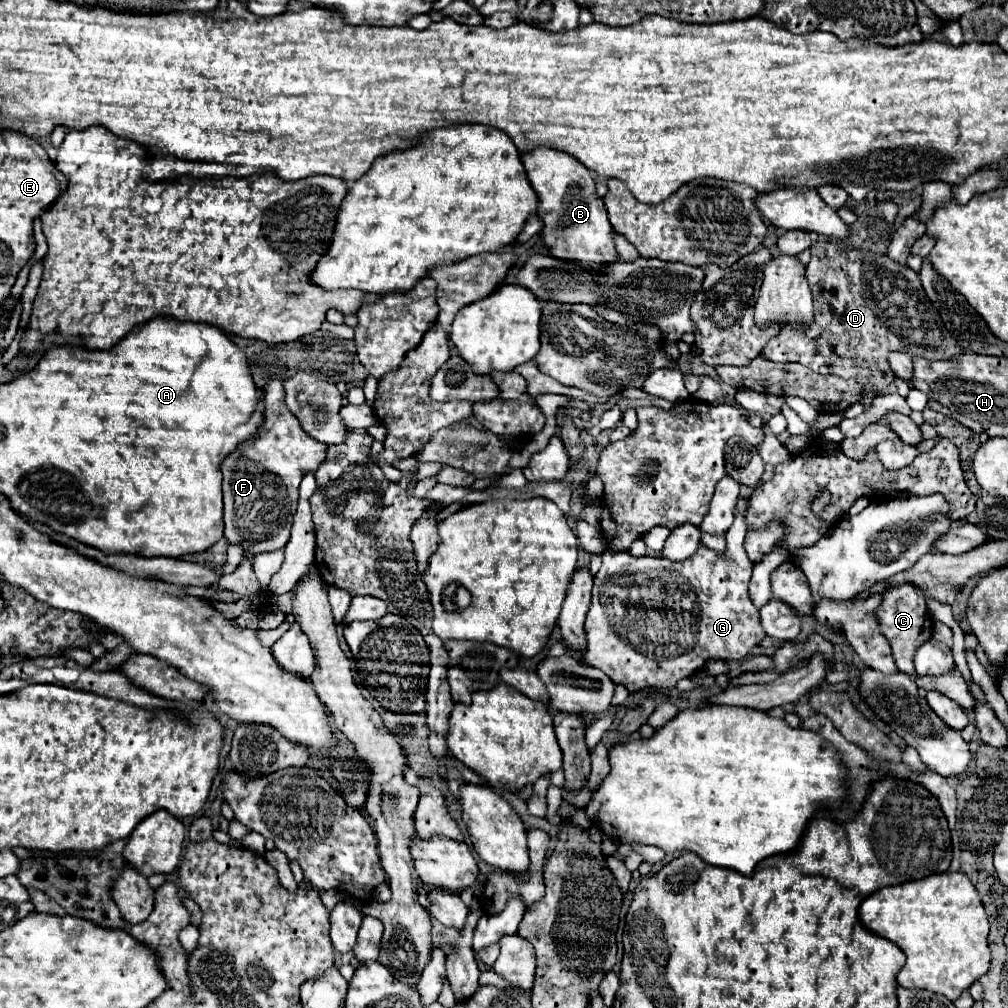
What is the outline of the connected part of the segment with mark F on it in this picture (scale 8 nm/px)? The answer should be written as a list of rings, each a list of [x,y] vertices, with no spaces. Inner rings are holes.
[[[271,380],[265,388],[265,424],[257,438],[243,442],[233,454],[223,460],[223,500],[225,500],[225,540],[237,544],[243,552],[273,552],[285,548],[293,524],[293,514],[299,500],[299,484],[307,472],[317,472],[317,468],[327,458],[327,446],[301,434],[297,418],[285,406],[285,390],[279,380]]]

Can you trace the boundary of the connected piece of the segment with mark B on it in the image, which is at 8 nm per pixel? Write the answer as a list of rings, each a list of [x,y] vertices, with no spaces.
[[[537,148],[521,158],[527,180],[539,200],[535,214],[543,222],[541,238],[549,254],[559,260],[577,262],[577,266],[589,272],[603,272],[607,264],[617,262],[619,254],[613,240],[613,226],[607,218],[603,200],[595,194],[591,172],[569,154],[553,148]]]

